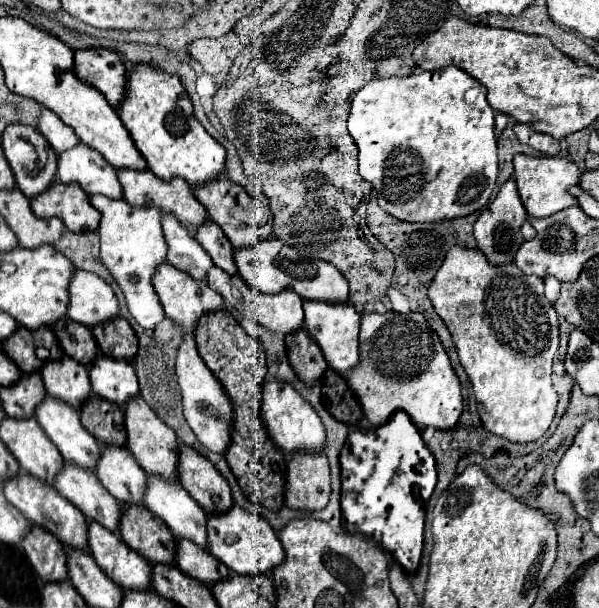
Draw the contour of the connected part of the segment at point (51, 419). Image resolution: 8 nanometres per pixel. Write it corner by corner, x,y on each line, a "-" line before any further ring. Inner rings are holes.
45,397
45,401
35,411
35,419
41,425
41,429
47,433
47,437
55,443
55,447
59,449
59,453
63,455
63,459
67,463
73,463
77,467
95,471
95,465
97,465
97,461
101,457
101,447
99,447
97,439
93,435
89,435
87,429
83,429
77,409
71,409
69,405
61,403
61,401
53,399
53,397

